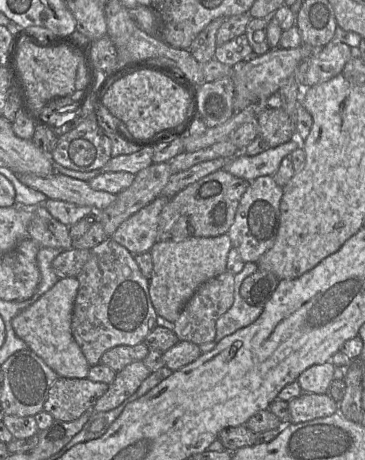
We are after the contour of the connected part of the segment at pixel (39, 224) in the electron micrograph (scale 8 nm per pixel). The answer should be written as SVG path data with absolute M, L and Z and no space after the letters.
M37 205L33 209L33 218L28 226L28 236L40 248L47 247L65 251L73 247L69 227L53 218L44 205Z

